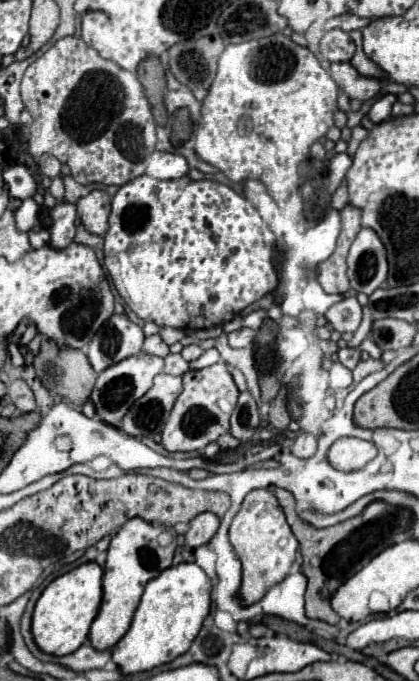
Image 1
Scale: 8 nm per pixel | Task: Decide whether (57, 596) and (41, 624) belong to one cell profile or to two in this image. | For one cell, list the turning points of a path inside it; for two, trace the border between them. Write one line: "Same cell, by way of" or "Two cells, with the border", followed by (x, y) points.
Same cell, by way of (55, 613)

